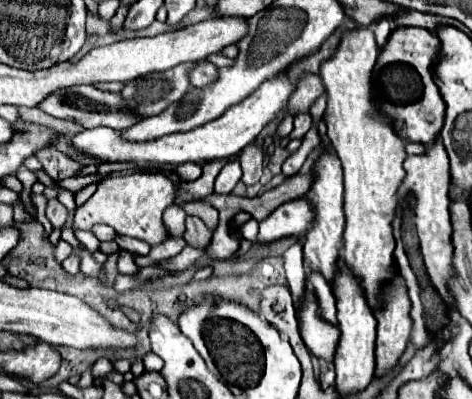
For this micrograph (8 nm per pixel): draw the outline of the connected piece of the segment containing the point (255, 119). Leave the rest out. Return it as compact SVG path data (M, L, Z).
M339 27L327 41L325 45L313 55L307 57L305 61L299 61L295 67L289 69L289 73L285 77L275 77L273 81L263 83L253 95L249 95L247 99L243 99L239 105L233 105L231 109L227 109L227 113L223 113L221 117L191 129L189 133L173 133L167 137L159 137L153 141L125 141L125 137L121 137L121 131L117 129L105 129L105 127L97 127L97 129L85 129L81 133L77 133L69 145L87 157L97 159L99 163L167 163L167 165L181 165L187 161L193 163L205 163L211 159L223 159L223 157L231 157L235 153L239 153L243 147L247 147L257 135L259 131L273 121L273 117L285 107L285 101L291 95L293 89L293 81L297 75L303 73L317 73L321 61L325 61L325 57L329 57L333 53L333 47L337 45L337 37L339 33L343 33L345 29Z

